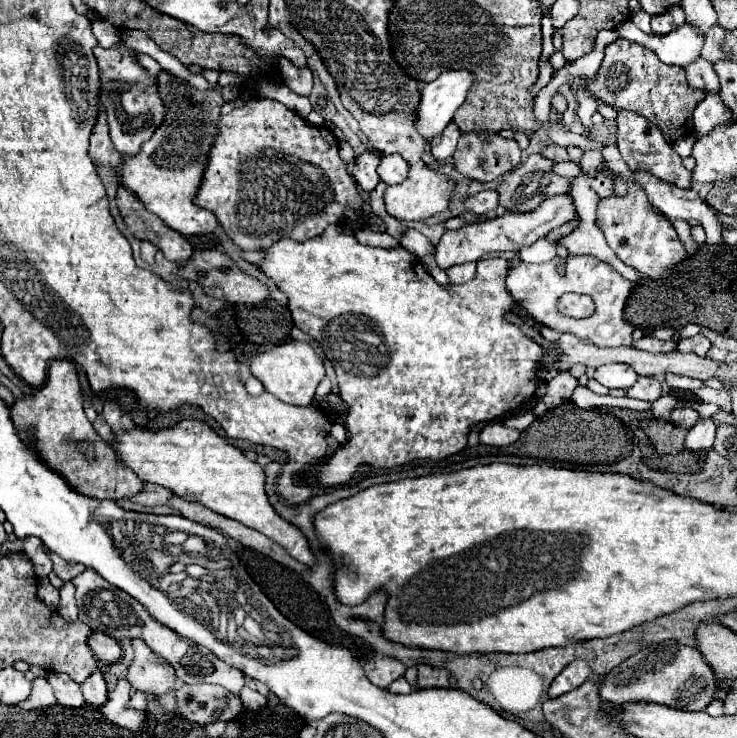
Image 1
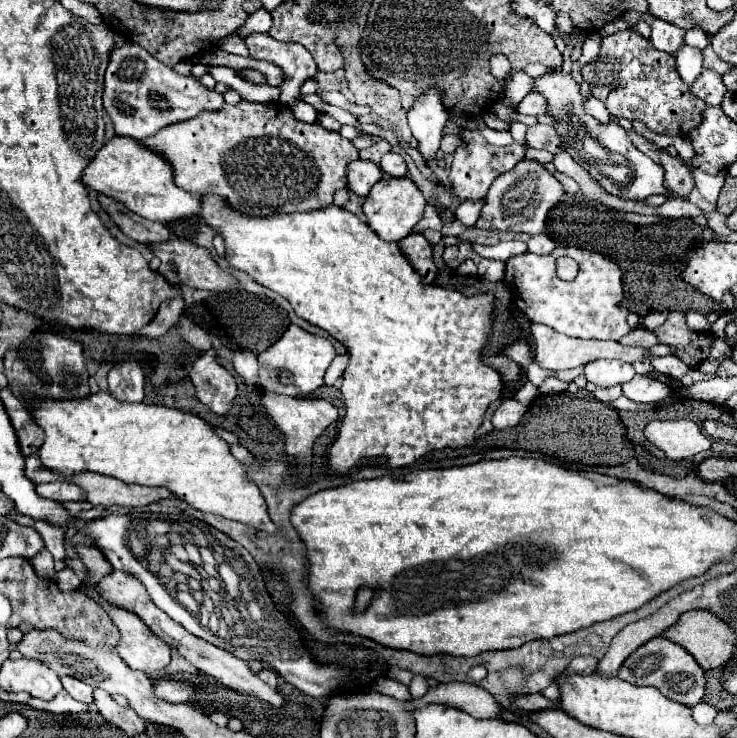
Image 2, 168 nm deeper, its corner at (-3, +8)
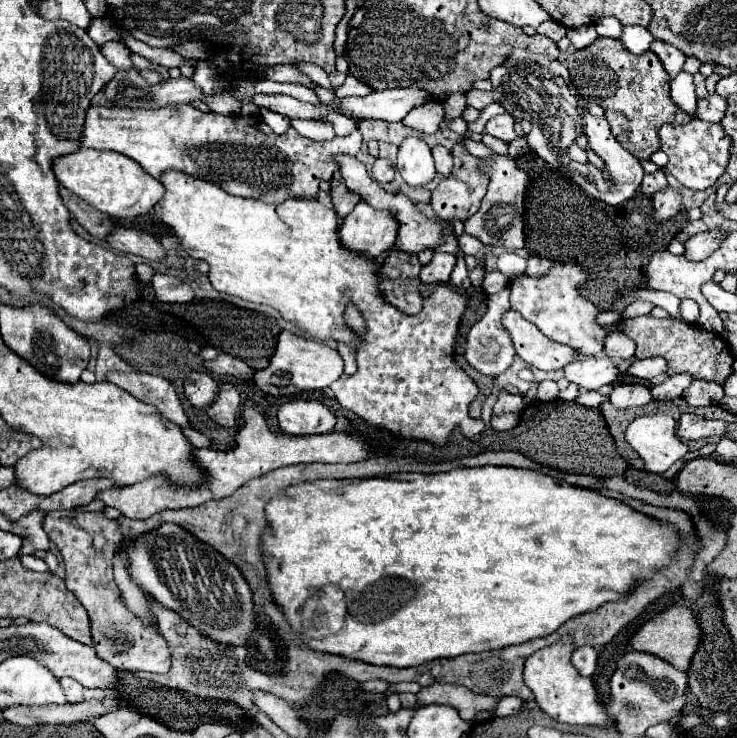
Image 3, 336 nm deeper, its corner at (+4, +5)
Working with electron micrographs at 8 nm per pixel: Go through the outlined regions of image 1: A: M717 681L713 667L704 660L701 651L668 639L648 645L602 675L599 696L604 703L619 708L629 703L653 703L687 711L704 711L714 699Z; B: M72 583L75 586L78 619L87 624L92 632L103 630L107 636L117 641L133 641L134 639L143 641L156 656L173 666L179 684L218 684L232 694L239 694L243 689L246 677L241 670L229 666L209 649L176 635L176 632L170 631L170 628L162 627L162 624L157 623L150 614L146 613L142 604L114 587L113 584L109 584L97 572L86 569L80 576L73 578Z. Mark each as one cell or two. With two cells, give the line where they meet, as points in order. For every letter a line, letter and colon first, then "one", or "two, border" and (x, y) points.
A: one
B: one

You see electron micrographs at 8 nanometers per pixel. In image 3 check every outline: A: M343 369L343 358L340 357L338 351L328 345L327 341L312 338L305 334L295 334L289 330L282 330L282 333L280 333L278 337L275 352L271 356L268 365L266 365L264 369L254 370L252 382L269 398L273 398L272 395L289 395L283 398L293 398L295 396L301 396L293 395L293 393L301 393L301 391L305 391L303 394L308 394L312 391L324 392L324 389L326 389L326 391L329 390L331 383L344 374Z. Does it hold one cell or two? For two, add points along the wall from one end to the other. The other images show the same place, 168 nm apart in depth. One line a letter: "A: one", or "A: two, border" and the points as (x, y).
A: one

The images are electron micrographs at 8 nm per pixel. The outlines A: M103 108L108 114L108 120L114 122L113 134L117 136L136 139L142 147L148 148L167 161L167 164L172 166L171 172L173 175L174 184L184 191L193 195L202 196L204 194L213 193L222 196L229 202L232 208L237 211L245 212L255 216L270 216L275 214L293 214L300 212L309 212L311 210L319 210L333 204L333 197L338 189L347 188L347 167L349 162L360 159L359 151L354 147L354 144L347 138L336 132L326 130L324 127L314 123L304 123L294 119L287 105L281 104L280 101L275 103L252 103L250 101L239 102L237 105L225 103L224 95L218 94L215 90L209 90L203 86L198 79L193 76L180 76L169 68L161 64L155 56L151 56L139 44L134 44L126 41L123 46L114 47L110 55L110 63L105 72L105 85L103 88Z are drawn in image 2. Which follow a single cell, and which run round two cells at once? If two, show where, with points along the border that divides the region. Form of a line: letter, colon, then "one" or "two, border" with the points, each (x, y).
A: two, border (224, 102), (215, 111), (200, 111), (192, 117), (170, 123), (150, 135), (137, 140)

